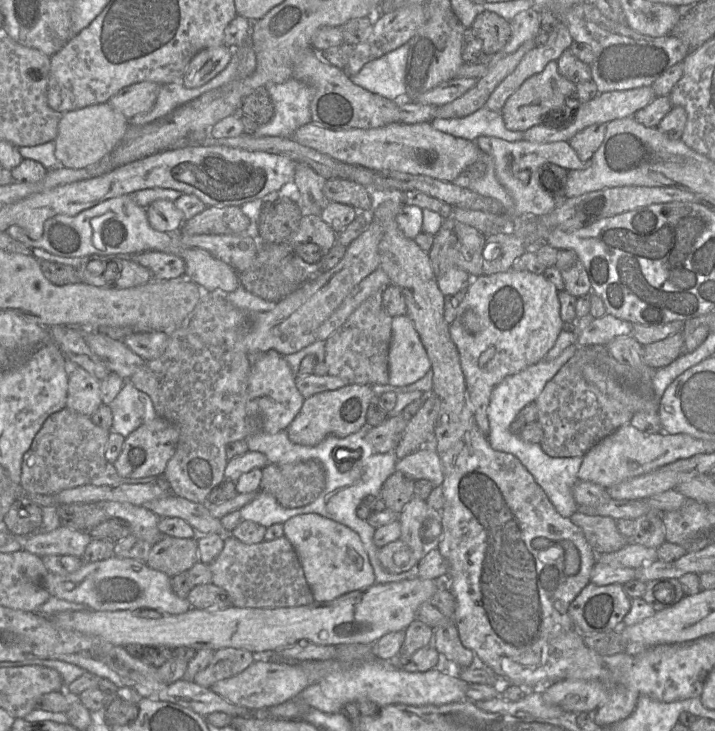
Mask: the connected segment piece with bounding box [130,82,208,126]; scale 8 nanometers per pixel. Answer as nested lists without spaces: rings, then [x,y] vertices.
[[[175,82],[161,85],[153,108],[137,114],[130,119],[131,126],[142,126],[164,118],[179,106],[190,102],[208,91],[208,83],[196,88],[186,88],[183,83]]]

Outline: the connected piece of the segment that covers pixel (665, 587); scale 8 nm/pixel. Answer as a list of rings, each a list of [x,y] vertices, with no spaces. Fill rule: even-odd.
[[[661,578],[646,583],[642,598],[658,612],[674,606],[684,597],[679,579]]]

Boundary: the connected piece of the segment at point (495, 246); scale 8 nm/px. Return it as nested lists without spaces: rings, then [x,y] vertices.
[[[500,232],[488,236],[482,252],[483,275],[508,271],[528,249],[524,241],[513,232]]]

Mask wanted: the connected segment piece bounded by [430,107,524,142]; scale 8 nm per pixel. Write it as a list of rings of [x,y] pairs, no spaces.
[[[485,107],[463,118],[434,118],[430,123],[437,131],[474,142],[481,136],[495,137],[508,142],[524,140],[524,132],[508,130],[500,112]]]

